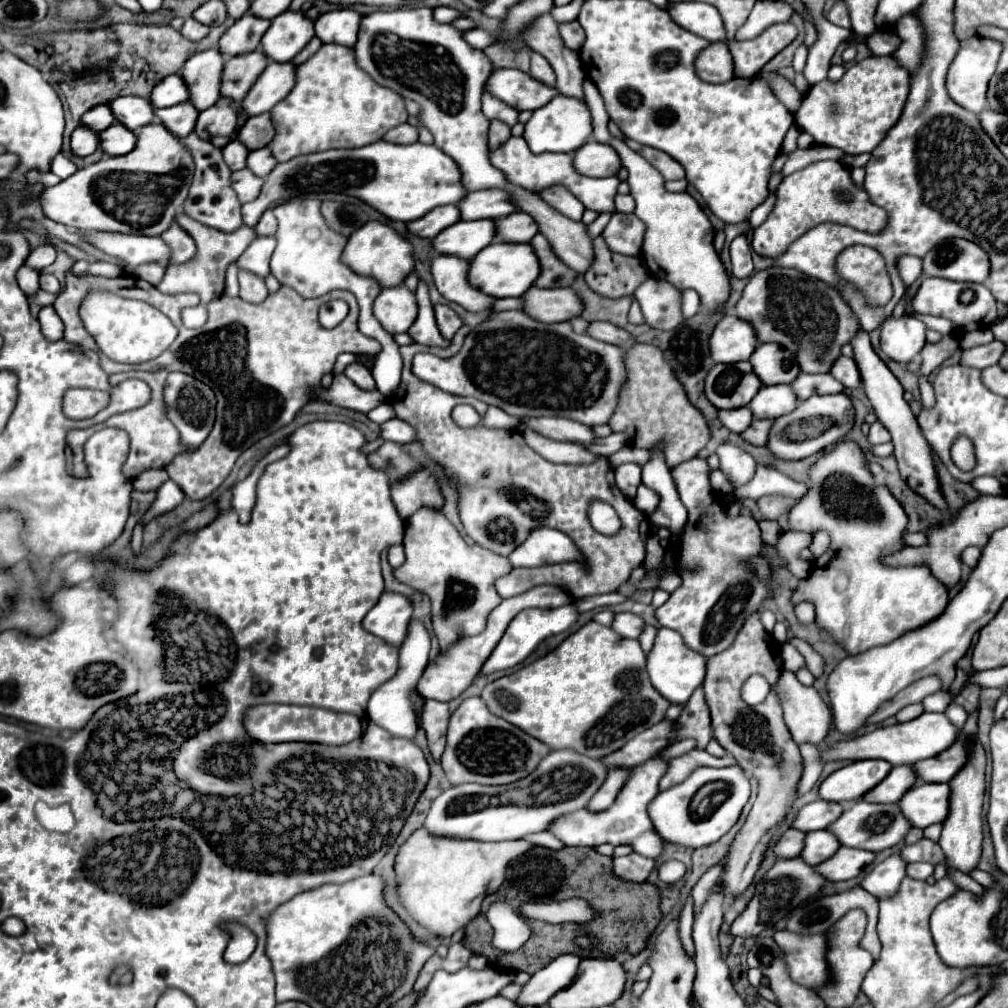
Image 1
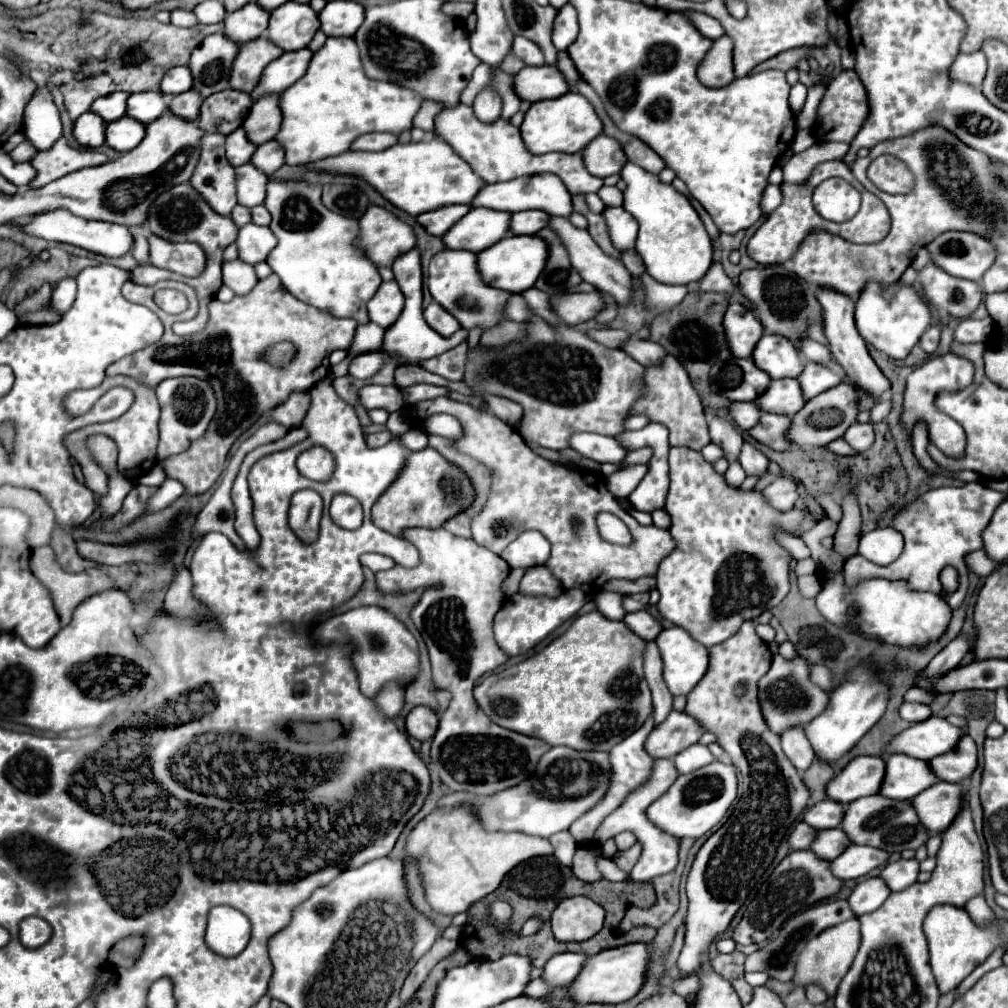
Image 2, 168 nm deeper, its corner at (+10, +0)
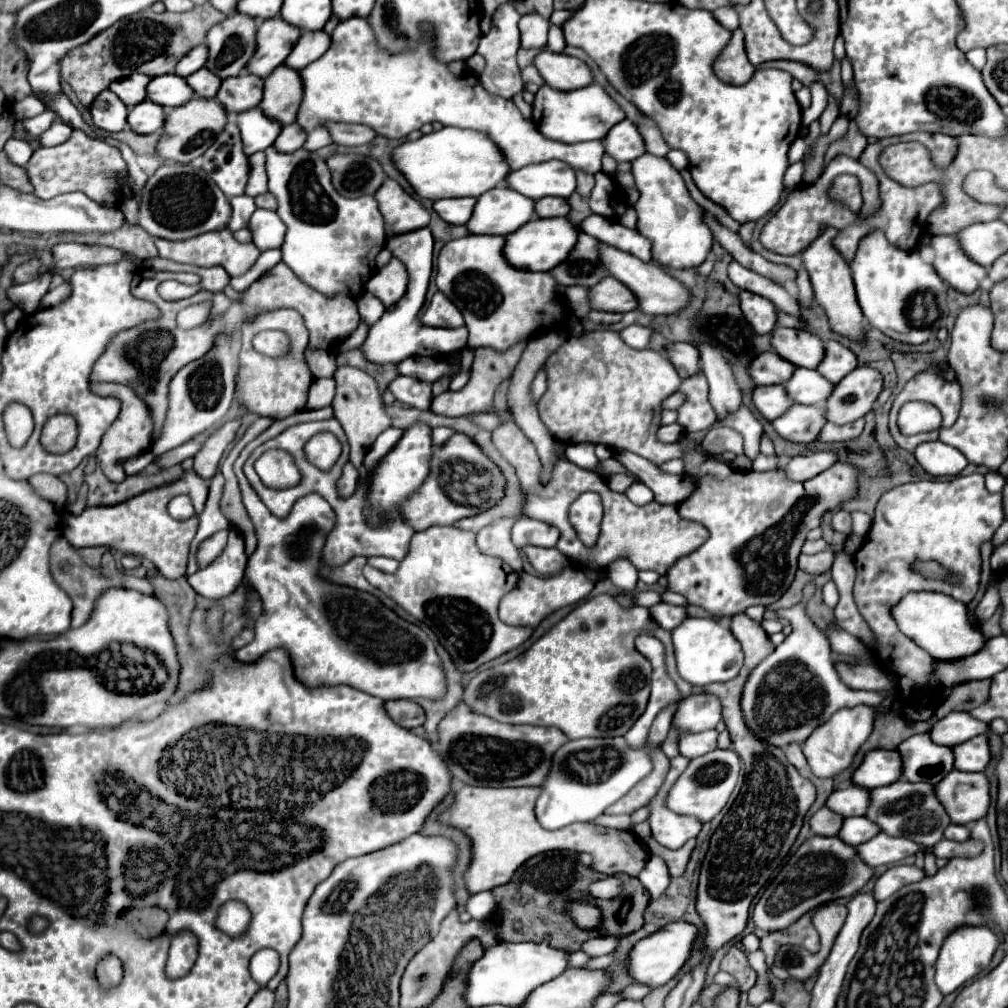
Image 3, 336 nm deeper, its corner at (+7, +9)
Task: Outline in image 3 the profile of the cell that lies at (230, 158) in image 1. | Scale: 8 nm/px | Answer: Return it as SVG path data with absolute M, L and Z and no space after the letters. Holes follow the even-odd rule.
M259 107L249 109L247 113L239 113L237 125L241 131L243 153L247 157L257 153L257 151L265 151L267 147L271 147L279 135L279 131L281 131L279 125L275 125L273 121L267 121L263 117L263 111Z

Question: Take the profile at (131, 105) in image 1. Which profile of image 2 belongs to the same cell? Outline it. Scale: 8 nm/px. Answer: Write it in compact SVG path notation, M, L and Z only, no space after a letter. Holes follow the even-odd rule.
M140 92L128 98L128 116L140 120L142 124L150 124L160 118L168 110L168 98L160 92Z

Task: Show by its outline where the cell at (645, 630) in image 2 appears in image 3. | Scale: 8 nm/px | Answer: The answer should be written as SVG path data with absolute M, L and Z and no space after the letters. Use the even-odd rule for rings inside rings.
M659 603L659 605L649 607L649 613L655 619L655 623L667 631L675 629L687 617L685 607L675 607L675 605L667 605L667 603Z

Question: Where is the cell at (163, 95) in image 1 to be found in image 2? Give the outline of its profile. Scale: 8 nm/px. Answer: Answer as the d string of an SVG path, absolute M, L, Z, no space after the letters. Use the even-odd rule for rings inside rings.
M178 66L168 70L168 74L162 78L160 84L162 94L180 94L188 88L192 88L192 72L188 70L188 66Z

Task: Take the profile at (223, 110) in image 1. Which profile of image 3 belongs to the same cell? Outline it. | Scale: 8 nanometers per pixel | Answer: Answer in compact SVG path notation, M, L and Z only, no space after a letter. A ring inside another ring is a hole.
M241 73L239 77L229 77L221 83L217 101L225 107L227 113L243 113L247 109L253 109L259 105L263 95L263 79Z

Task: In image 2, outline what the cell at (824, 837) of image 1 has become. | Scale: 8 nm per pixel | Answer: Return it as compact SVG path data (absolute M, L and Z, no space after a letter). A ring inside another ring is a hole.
M832 828L832 830L820 830L816 834L814 844L810 846L814 854L820 854L820 858L824 860L834 860L838 858L848 846L850 846L850 838L844 834L844 830L840 828Z

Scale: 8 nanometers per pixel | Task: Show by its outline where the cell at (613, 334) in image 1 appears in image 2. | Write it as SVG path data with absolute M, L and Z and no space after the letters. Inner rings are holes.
M632 338L630 342L626 342L626 346L622 348L624 352L628 352L634 360L638 360L642 366L660 366L660 362L668 356L668 352L658 346L656 342L650 342L650 340L638 340L638 338Z

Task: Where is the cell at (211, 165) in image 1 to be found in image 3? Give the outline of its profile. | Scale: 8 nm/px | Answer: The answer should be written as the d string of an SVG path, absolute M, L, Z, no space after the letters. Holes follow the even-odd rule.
M229 121L217 135L215 143L203 155L203 169L219 185L225 197L237 197L245 193L249 177L249 161L243 155L239 141L239 129L235 121Z

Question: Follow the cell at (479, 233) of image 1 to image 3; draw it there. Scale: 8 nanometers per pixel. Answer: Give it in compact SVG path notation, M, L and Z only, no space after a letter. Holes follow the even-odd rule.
M495 187L483 193L473 209L473 217L465 223L469 233L507 235L535 217L533 199L513 193L507 187Z

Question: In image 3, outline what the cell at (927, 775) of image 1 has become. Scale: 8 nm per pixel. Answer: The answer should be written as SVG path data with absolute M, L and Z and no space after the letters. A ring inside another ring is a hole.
M979 735L953 747L955 769L959 771L983 771L991 759L987 737Z

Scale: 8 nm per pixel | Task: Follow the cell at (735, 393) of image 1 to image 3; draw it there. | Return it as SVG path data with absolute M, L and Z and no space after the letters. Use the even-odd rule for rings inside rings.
M761 353L753 357L747 365L747 373L757 387L761 385L781 385L791 377L795 367L789 361L783 361L777 353Z

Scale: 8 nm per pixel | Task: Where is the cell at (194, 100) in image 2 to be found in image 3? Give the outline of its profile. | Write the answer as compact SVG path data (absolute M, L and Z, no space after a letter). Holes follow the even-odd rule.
M199 69L197 73L193 73L191 77L187 77L187 85L191 85L195 97L203 97L203 99L213 99L221 81L219 77L215 77L209 69Z

